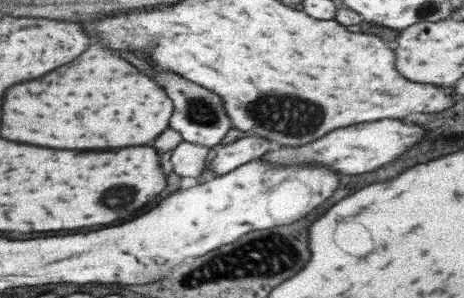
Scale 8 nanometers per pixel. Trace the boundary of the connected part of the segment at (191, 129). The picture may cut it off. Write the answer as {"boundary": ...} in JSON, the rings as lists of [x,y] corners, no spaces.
{"boundary":[[[148,59],[148,63],[156,69],[156,81],[160,81],[160,85],[164,85],[164,89],[168,89],[168,93],[172,93],[172,101],[176,101],[176,113],[172,117],[172,129],[179,131],[178,133],[183,136],[183,141],[207,145],[211,148],[220,145],[234,126],[224,99],[211,89],[188,81],[188,79],[182,79],[180,75],[172,73],[166,67],[160,67],[152,59]]]}

